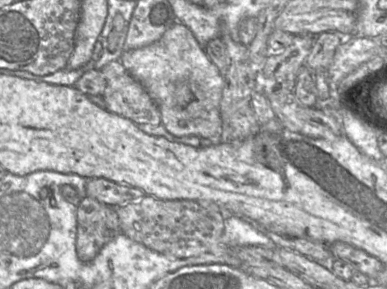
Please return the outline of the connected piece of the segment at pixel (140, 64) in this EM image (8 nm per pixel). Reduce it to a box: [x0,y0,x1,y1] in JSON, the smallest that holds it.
[119,21,224,139]

